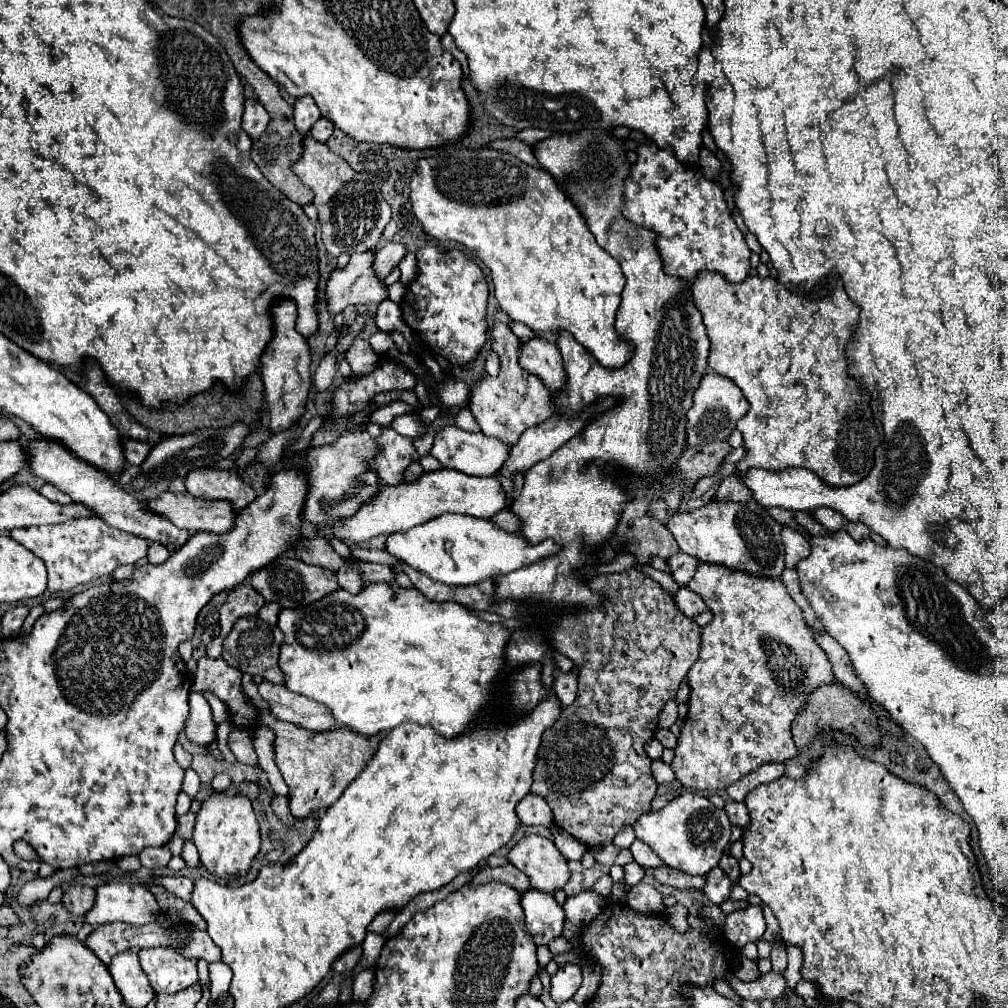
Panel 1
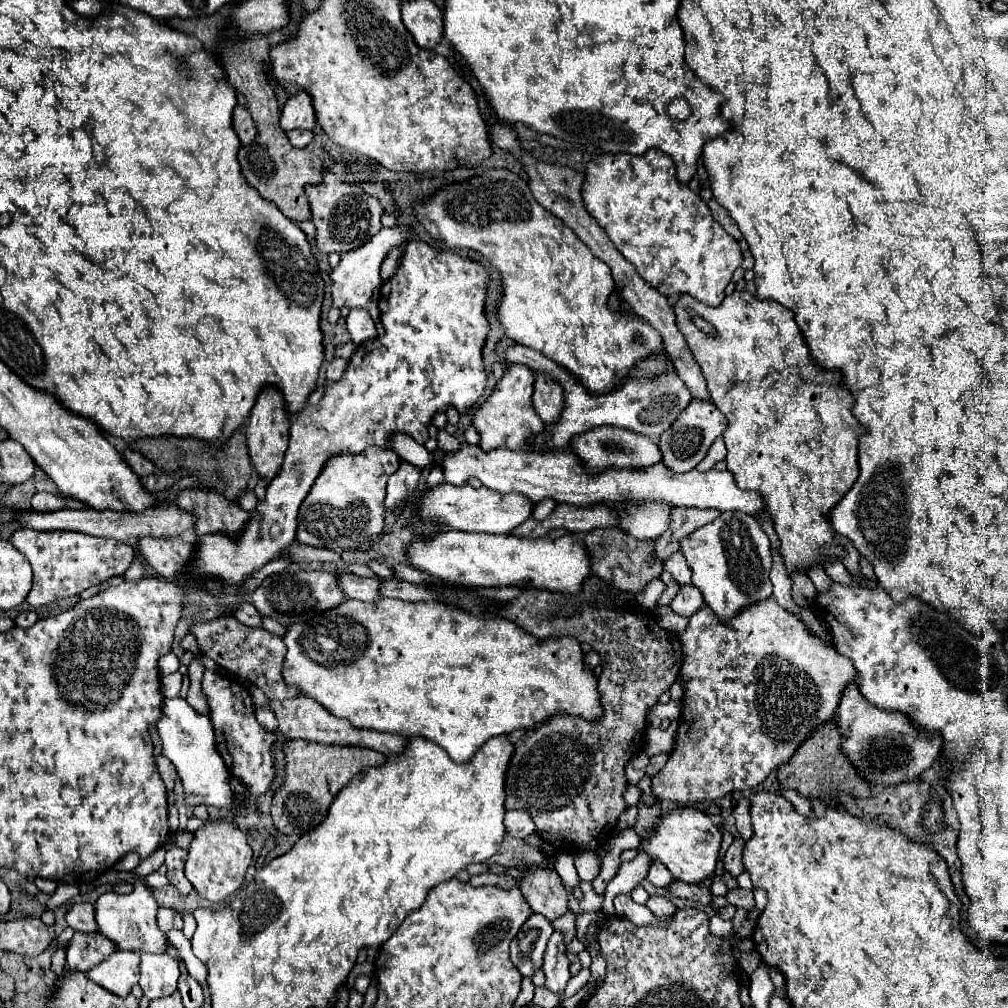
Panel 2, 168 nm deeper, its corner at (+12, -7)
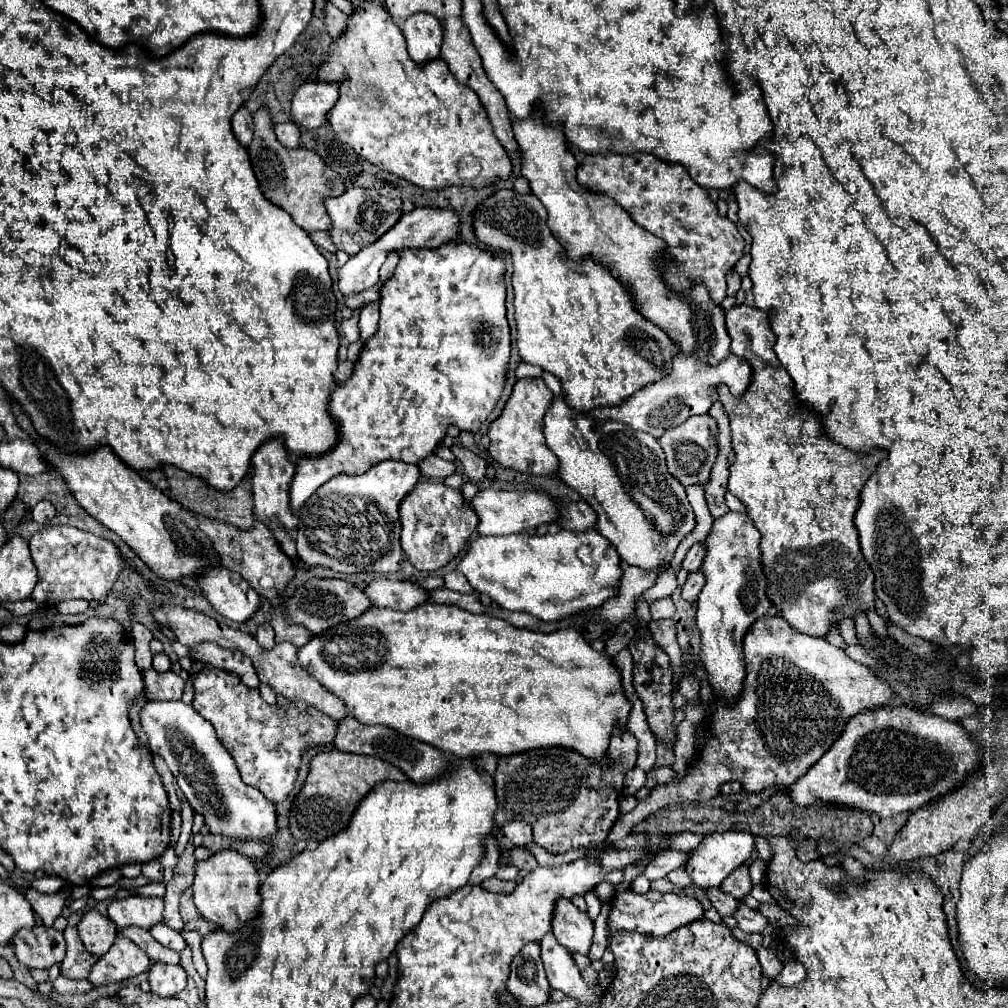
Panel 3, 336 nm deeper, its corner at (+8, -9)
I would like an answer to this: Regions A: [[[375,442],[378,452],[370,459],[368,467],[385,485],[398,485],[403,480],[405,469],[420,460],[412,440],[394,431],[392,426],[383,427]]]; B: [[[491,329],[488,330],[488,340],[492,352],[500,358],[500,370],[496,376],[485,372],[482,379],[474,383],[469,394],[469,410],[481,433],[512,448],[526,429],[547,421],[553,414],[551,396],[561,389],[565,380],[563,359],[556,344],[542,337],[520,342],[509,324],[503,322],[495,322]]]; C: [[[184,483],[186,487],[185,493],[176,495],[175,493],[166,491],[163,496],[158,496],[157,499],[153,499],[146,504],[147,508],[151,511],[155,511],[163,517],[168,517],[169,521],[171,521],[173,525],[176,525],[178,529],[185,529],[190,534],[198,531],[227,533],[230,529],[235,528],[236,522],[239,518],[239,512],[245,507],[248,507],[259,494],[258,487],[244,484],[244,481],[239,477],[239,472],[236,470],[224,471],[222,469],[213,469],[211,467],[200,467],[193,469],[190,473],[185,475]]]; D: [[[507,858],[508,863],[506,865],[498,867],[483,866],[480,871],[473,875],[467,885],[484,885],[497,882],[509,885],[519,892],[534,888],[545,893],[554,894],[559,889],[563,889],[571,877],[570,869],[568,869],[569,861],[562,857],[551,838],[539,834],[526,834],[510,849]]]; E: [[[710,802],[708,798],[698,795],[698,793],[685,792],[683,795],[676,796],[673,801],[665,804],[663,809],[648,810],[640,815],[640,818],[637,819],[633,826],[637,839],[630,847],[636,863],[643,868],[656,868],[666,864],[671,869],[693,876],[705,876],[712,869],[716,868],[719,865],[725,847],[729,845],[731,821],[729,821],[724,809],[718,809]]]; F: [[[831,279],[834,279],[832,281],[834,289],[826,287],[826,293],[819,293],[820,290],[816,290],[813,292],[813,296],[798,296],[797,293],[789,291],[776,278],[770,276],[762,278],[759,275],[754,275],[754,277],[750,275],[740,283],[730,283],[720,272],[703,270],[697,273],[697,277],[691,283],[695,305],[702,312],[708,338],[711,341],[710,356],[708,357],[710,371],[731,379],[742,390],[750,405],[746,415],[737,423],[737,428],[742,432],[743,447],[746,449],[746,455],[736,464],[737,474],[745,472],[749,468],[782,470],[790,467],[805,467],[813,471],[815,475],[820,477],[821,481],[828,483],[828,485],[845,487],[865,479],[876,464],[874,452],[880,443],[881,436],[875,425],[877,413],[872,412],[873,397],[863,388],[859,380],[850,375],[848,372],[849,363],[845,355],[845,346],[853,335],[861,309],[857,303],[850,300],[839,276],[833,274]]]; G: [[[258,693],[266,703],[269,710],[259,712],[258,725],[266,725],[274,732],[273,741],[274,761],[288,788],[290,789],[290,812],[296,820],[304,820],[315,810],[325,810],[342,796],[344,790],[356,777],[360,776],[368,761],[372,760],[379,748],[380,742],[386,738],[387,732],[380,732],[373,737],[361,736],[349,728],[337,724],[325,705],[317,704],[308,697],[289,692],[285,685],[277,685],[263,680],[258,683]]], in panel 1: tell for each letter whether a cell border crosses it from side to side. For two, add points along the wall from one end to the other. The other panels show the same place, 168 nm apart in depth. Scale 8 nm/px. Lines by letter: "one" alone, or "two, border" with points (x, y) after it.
A: one
B: two, border (521, 342), (518, 347), (518, 363), (527, 372), (535, 374), (552, 393)
C: two, border (186, 492), (200, 498), (227, 499), (239, 511)
D: two, border (508, 862), (513, 864), (527, 877), (531, 887)
E: two, border (637, 838), (643, 840), (663, 863)
F: one
G: two, border (268, 710), (277, 718), (294, 722), (310, 730), (323, 731), (338, 725)

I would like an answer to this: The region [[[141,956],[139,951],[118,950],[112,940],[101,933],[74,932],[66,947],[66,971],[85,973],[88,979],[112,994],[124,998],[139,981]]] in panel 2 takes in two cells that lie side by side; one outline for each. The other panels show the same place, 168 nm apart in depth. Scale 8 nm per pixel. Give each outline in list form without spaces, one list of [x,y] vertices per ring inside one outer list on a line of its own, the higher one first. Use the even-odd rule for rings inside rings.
[[[74,932],[66,947],[66,971],[88,972],[116,950],[112,940],[101,933]]]
[[[116,949],[106,960],[85,972],[85,976],[101,988],[124,998],[139,981],[140,964],[139,951]]]

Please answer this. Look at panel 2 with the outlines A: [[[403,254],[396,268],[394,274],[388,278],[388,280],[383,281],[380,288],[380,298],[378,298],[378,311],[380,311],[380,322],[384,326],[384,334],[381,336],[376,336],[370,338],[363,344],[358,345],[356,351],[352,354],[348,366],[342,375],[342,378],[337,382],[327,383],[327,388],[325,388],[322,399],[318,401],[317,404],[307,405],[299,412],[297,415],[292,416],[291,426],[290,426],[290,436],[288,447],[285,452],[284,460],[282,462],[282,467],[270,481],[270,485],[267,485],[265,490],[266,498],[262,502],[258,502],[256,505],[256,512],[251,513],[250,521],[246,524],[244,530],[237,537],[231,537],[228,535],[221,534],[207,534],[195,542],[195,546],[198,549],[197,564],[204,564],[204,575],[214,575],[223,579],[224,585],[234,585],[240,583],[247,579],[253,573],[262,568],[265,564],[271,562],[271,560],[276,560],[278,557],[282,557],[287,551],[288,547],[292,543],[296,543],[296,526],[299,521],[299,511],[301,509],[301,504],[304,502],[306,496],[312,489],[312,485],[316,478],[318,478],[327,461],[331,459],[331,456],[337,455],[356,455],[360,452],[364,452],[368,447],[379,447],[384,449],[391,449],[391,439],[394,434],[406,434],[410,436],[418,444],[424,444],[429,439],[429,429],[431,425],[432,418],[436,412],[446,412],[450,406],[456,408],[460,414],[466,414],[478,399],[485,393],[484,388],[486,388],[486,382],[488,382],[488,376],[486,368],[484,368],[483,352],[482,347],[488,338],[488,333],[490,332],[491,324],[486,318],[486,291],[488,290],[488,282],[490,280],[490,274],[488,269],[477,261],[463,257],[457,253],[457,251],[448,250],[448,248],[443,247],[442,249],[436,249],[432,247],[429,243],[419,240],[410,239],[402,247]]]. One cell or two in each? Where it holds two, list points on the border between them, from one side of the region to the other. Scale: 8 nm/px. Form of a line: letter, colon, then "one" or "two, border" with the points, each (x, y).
A: one

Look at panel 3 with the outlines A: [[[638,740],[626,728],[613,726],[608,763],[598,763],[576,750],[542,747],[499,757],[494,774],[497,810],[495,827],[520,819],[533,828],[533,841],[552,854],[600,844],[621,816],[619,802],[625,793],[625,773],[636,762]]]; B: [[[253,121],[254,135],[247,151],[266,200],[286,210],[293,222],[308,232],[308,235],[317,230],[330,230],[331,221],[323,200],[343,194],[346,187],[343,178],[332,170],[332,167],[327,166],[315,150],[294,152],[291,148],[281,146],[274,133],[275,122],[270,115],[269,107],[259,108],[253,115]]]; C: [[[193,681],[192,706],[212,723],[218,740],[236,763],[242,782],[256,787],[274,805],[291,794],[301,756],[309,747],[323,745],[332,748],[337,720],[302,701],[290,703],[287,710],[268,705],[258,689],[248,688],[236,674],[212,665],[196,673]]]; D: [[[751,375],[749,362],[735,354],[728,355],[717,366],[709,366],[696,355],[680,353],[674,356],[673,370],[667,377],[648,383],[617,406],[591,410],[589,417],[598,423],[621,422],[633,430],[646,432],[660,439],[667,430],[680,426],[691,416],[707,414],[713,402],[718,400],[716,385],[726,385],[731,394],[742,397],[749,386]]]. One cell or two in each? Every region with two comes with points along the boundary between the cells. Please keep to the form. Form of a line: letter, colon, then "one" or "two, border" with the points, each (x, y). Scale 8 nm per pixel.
A: one
B: one
C: one
D: one

